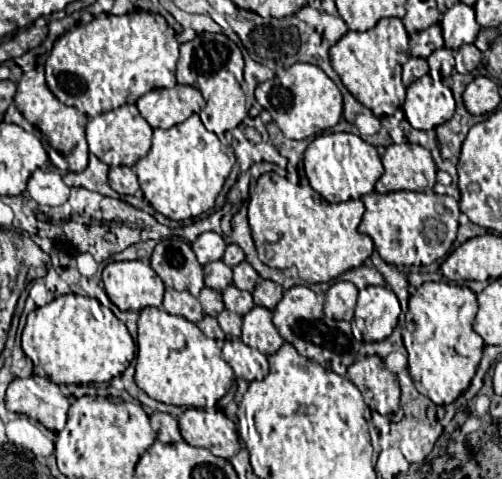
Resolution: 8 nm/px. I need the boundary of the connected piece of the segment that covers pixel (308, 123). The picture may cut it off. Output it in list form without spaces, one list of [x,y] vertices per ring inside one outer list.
[[[292,64],[284,76],[266,80],[256,88],[258,104],[272,114],[282,134],[292,140],[312,138],[338,124],[343,113],[343,96],[338,86],[314,64]]]

